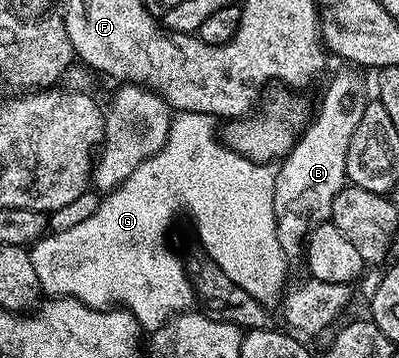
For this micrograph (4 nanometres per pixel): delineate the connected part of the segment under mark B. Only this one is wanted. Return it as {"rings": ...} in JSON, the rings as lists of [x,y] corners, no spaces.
{"rings":[[[351,67],[343,68],[347,69],[341,70],[328,83],[323,102],[319,105],[319,114],[310,118],[307,128],[290,153],[282,158],[275,174],[277,239],[281,239],[281,247],[291,259],[304,252],[311,230],[330,218],[333,199],[337,199],[344,185],[348,184],[345,155],[349,155],[349,139],[353,139],[357,123],[361,123],[369,97],[363,94],[363,77],[359,74],[362,72]]]}

